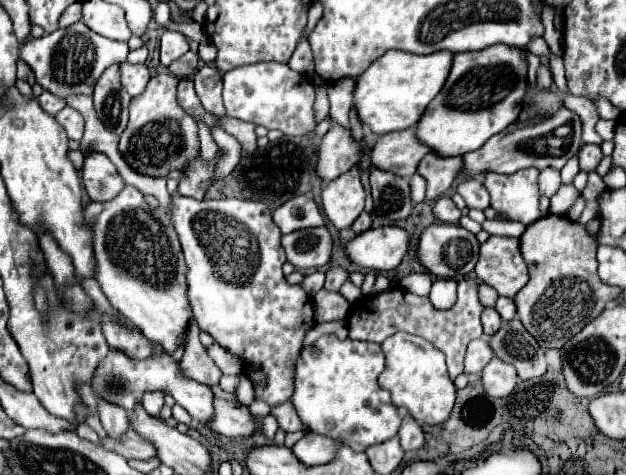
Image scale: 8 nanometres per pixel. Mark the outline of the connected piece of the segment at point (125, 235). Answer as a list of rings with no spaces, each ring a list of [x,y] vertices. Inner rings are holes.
[[[125,187],[117,199],[109,203],[89,203],[83,209],[85,223],[93,229],[93,249],[95,249],[95,261],[97,261],[97,283],[101,285],[101,291],[109,299],[109,303],[125,317],[129,319],[137,329],[145,333],[151,341],[159,343],[165,351],[173,353],[179,345],[187,343],[187,331],[191,325],[191,305],[187,297],[187,265],[183,261],[181,243],[177,237],[177,231],[173,227],[171,217],[163,209],[153,209],[143,199],[143,193]]]

